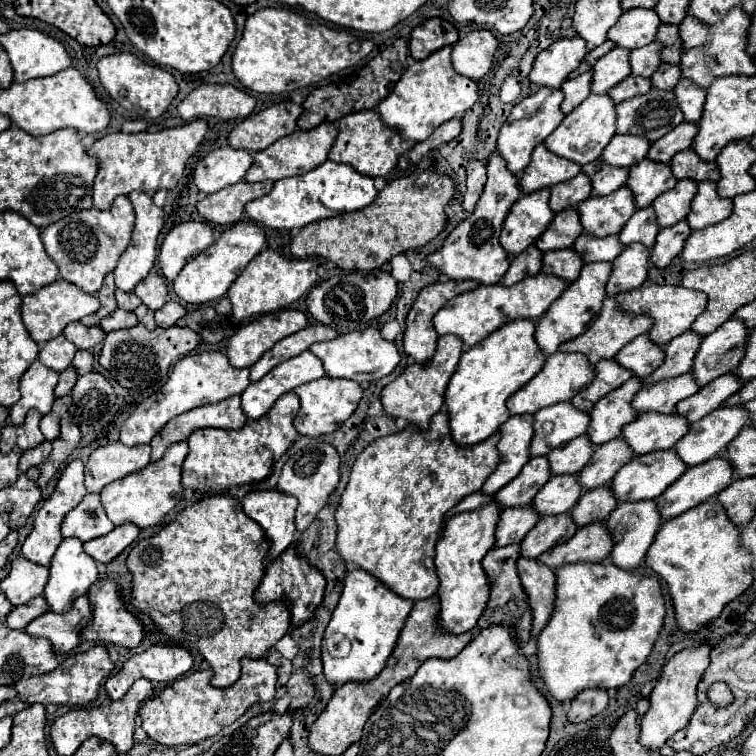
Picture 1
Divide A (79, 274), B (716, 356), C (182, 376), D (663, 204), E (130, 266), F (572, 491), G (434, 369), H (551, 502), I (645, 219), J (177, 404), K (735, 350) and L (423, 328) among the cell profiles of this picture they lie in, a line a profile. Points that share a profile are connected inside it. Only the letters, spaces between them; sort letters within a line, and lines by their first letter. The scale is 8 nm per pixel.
A
B K
C J
D
E
F H
G
I
L

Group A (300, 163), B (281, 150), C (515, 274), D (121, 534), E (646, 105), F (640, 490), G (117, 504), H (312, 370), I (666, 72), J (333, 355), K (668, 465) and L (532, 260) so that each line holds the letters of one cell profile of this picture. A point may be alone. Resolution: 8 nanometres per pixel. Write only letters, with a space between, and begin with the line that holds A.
A B
C L
D
E
F K
G
H
I
J

